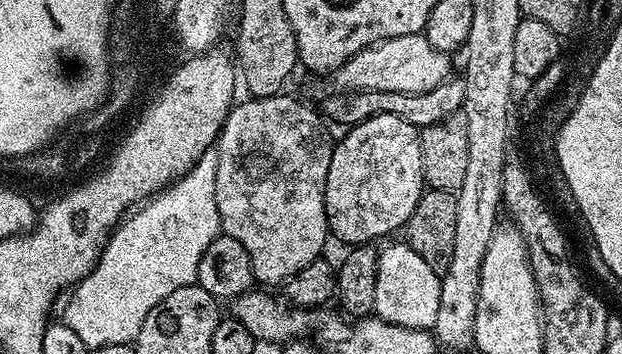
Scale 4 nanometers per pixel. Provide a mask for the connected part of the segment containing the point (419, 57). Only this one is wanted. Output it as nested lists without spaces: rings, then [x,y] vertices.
[[[405,34],[397,38],[383,40],[380,44],[371,44],[353,58],[335,69],[333,79],[335,88],[348,92],[359,90],[397,90],[405,94],[417,94],[433,90],[442,80],[448,79],[451,72],[452,57],[437,50],[423,34]]]

